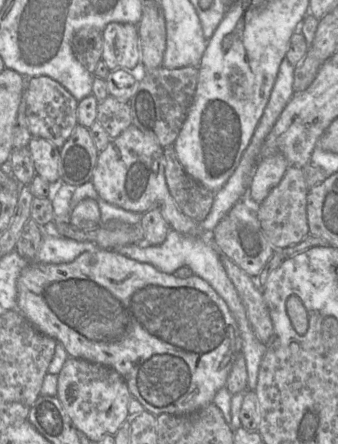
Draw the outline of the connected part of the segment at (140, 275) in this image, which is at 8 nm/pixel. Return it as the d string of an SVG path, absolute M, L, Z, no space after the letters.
M97 248L69 263L30 263L21 271L17 292L17 310L31 324L60 342L69 357L118 372L131 396L155 416L186 415L213 403L217 391L226 387L235 358L243 353L238 325L226 302L207 281L196 275L178 278L163 273L116 250Z

